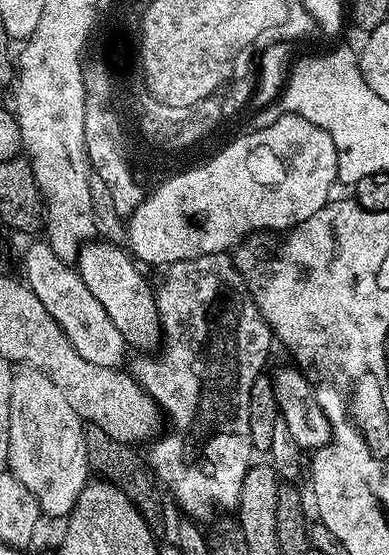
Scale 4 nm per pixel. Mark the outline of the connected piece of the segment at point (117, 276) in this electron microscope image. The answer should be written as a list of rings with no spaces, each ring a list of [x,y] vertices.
[[[105,241],[85,242],[79,248],[74,266],[80,272],[86,289],[90,289],[90,293],[94,293],[98,301],[102,301],[102,309],[106,309],[110,321],[118,325],[118,333],[122,333],[129,348],[161,346],[162,328],[153,290],[150,283],[148,287],[143,273],[136,268],[137,260],[121,244]]]

